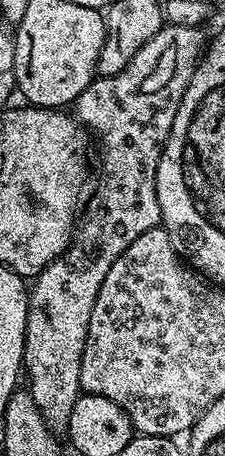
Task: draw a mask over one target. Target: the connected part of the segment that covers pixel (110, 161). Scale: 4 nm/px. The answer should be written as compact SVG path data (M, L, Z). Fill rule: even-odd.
M164 24L161 31L157 31L157 35L153 35L153 39L149 39L149 43L145 43L137 51L137 55L133 55L133 59L129 59L129 63L120 73L112 77L96 76L89 87L85 87L85 91L81 91L81 95L73 102L73 113L80 125L86 127L92 134L99 136L99 169L103 174L95 181L95 194L91 198L86 198L85 204L81 209L81 216L77 221L77 228L71 234L71 242L67 244L67 252L63 254L61 260L49 263L34 278L33 284L29 289L29 300L27 302L27 334L25 335L25 347L23 348L23 369L25 377L31 380L29 384L29 392L33 395L33 401L37 403L37 409L41 411L41 415L45 419L52 431L66 430L69 423L73 407L77 403L77 399L81 396L79 388L79 380L81 379L81 355L85 351L85 339L89 335L89 315L93 315L93 303L97 303L97 291L101 291L101 283L105 283L105 275L109 275L109 267L113 267L113 263L117 263L117 259L125 251L125 247L129 247L131 243L139 235L145 235L145 231L156 228L161 221L161 207L157 201L157 165L161 163L161 155L165 147L173 121L177 119L177 111L181 107L181 101L185 95L185 91L189 87L189 83L195 74L195 68L199 65L200 60L205 52L205 46L208 44L208 34L203 34L204 30L200 27L177 27L176 25Z

